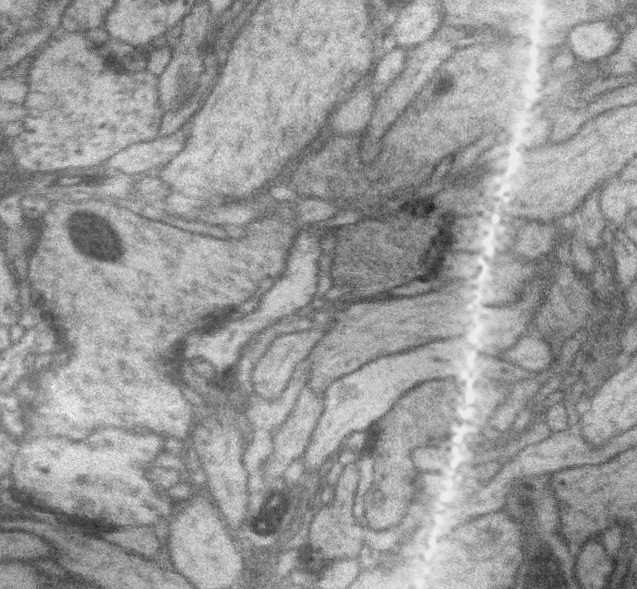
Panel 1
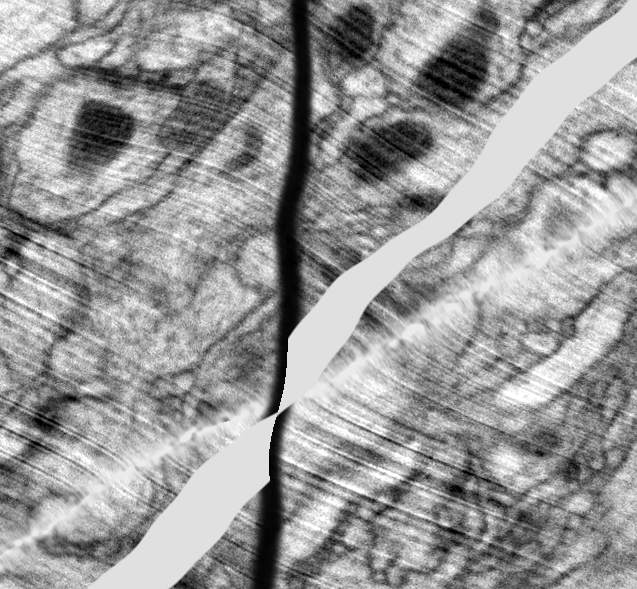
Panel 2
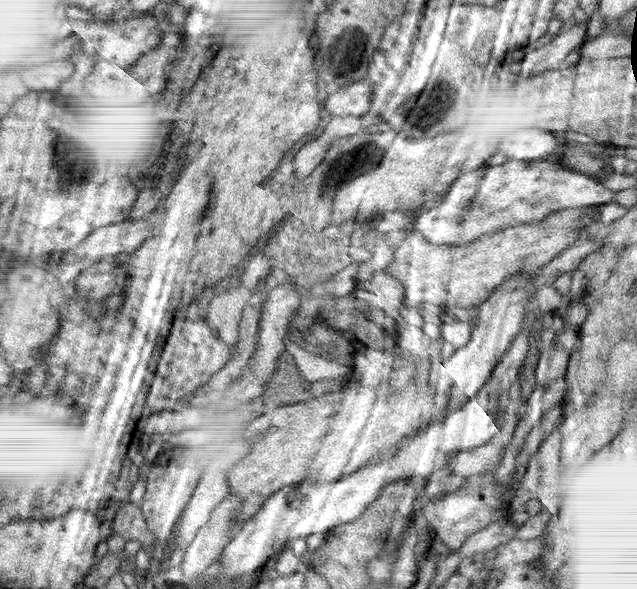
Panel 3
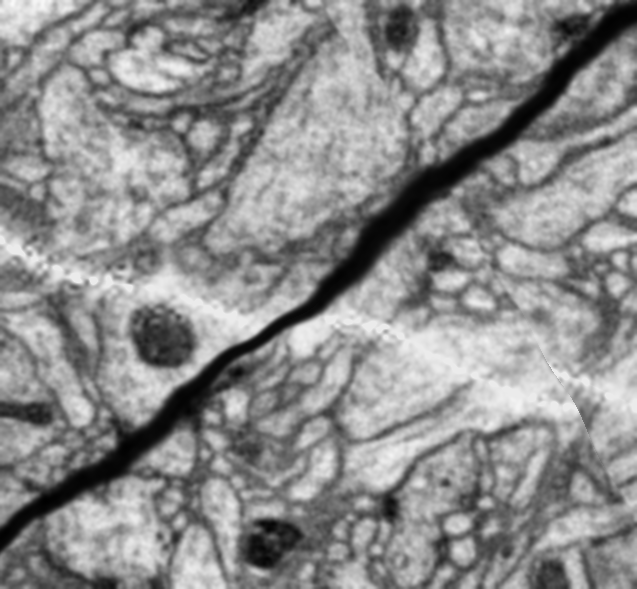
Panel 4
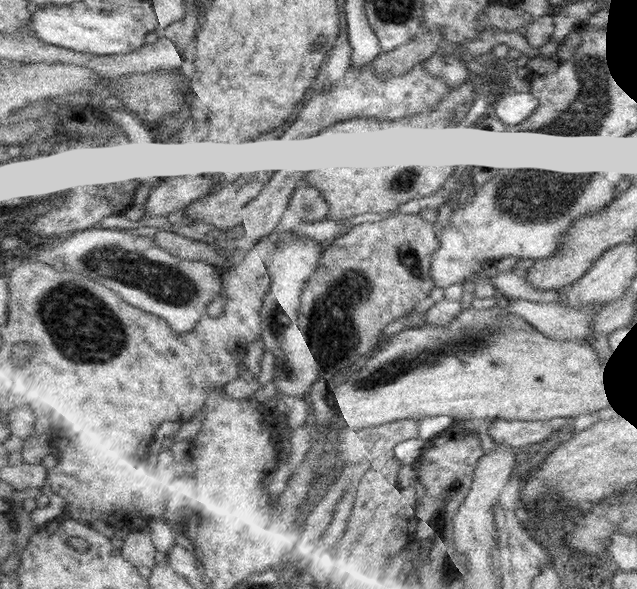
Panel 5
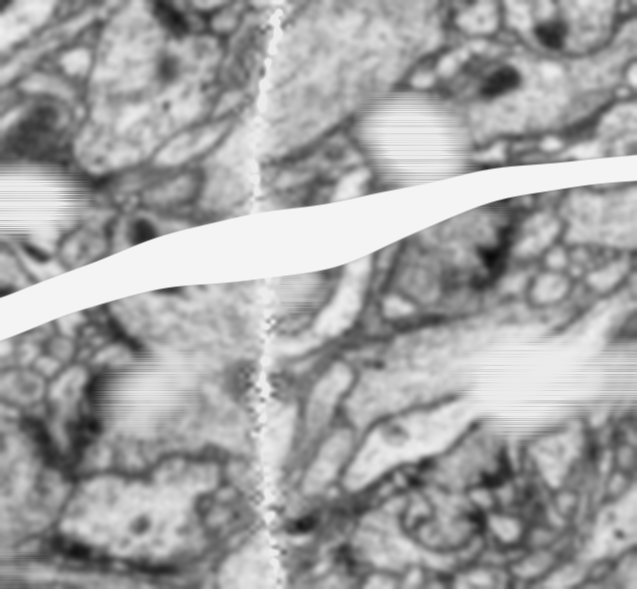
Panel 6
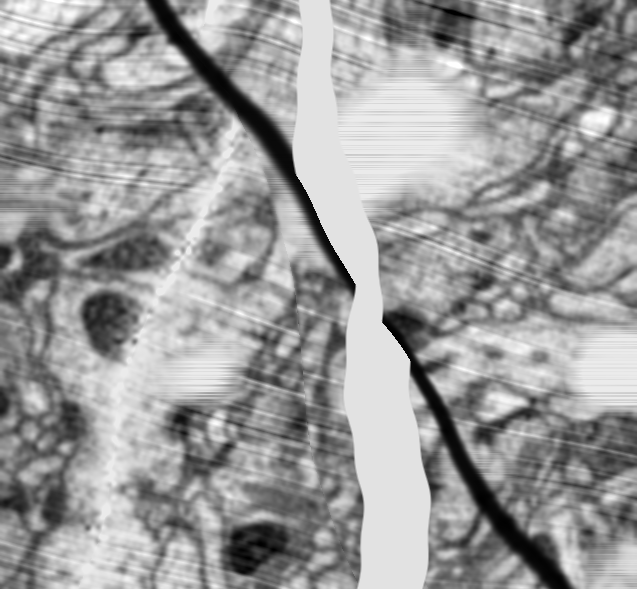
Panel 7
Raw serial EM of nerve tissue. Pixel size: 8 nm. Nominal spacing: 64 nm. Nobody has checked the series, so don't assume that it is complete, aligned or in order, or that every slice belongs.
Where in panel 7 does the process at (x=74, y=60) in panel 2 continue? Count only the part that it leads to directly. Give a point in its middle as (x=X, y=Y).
(x=88, y=62)

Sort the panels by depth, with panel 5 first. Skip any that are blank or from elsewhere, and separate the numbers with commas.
5, 7, 4, 1, 6, 3, 2

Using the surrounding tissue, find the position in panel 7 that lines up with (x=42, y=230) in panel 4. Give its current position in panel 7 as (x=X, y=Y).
(x=30, y=225)

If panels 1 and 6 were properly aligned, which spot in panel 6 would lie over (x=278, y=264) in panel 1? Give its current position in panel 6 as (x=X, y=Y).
(x=328, y=276)

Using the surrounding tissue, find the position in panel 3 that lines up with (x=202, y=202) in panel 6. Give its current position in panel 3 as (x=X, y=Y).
(x=149, y=293)

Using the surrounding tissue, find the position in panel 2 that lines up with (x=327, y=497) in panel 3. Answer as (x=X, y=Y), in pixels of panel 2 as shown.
(x=384, y=458)

